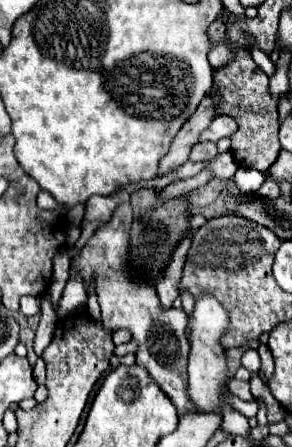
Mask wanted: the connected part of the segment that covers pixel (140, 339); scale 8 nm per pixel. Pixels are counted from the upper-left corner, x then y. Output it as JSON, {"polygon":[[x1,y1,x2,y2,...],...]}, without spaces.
{"polygon":[[125,202,121,204,113,218,109,220,109,224,103,224,95,234,93,238,85,244,85,248,81,248,81,254,75,262,75,270,83,274,83,280,85,280,85,286,89,286,91,282,91,276,97,274,95,278,95,290,97,290,97,300,99,300,99,306,101,306,101,320,103,320,103,326,107,330,119,330,119,328,125,328,133,334,133,340,139,344,139,350,137,350,137,364,143,366,149,376,157,382,157,386,169,396,169,400,175,404,177,412,179,414,185,414,185,412,197,412,197,406,191,402,189,394,187,394,187,358,189,358,189,340,185,336,185,328,187,328,187,314,183,310,177,310,177,308,171,308,171,310,163,310,159,306,159,298,157,298,157,292,155,292,155,286,147,280,141,280,137,278,129,264,127,264,127,250,129,250,129,228,131,228,131,222,133,222,133,210,131,210,131,204]]}

